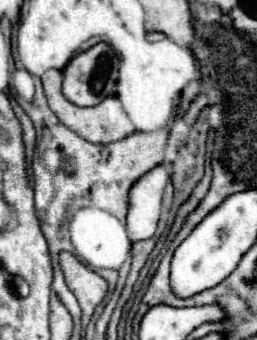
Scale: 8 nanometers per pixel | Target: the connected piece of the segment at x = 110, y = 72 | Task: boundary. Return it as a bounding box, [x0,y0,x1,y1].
[62,43,118,107]

